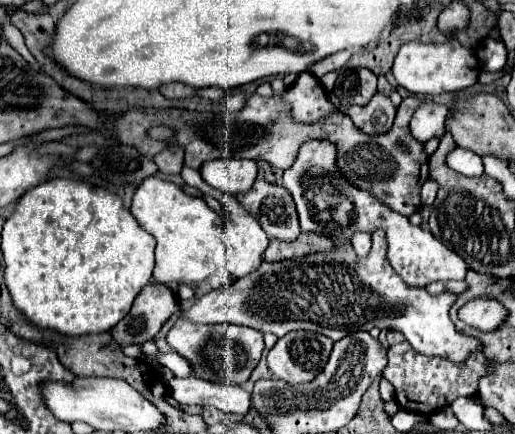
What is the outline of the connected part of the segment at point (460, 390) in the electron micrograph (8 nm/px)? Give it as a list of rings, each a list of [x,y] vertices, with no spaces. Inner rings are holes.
[[[389,331],[387,341],[391,345],[387,351],[389,363],[383,371],[383,377],[393,385],[395,401],[405,409],[409,409],[415,403],[429,403],[431,411],[435,411],[435,409],[443,409],[443,407],[451,405],[457,397],[475,397],[479,379],[483,375],[487,375],[491,369],[489,361],[483,359],[485,355],[471,357],[465,367],[457,367],[443,357],[421,355],[421,353],[413,351],[413,347],[409,347],[409,341],[399,331]]]

